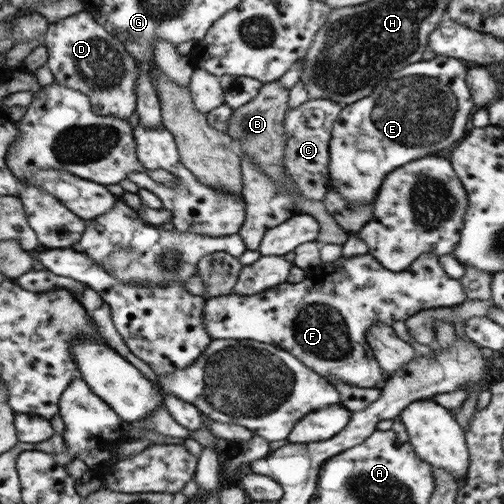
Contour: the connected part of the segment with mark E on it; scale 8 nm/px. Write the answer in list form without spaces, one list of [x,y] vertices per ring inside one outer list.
[[[436,55],[433,59],[418,61],[405,66],[398,72],[390,73],[386,78],[379,81],[379,83],[374,87],[374,90],[370,93],[370,96],[365,96],[352,104],[342,106],[340,114],[333,124],[329,144],[329,161],[327,164],[327,176],[329,176],[331,185],[335,188],[335,190],[337,190],[343,198],[347,198],[347,200],[353,202],[353,204],[366,203],[366,201],[370,201],[375,198],[375,194],[379,192],[379,188],[381,187],[385,176],[389,172],[392,172],[395,168],[402,166],[408,161],[428,156],[430,153],[437,154],[440,150],[448,148],[450,144],[462,141],[464,136],[466,136],[464,126],[467,121],[468,109],[470,106],[467,82],[465,81],[466,75],[468,74],[468,66],[468,64],[456,58]]]

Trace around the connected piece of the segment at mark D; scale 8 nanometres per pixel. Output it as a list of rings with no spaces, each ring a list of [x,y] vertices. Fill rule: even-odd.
[[[78,13],[68,18],[50,24],[45,32],[42,44],[48,49],[48,66],[56,83],[78,89],[89,97],[93,110],[100,116],[116,116],[126,118],[134,114],[137,107],[137,71],[136,61],[127,51],[122,40],[109,33],[101,24],[98,24],[91,14]]]

